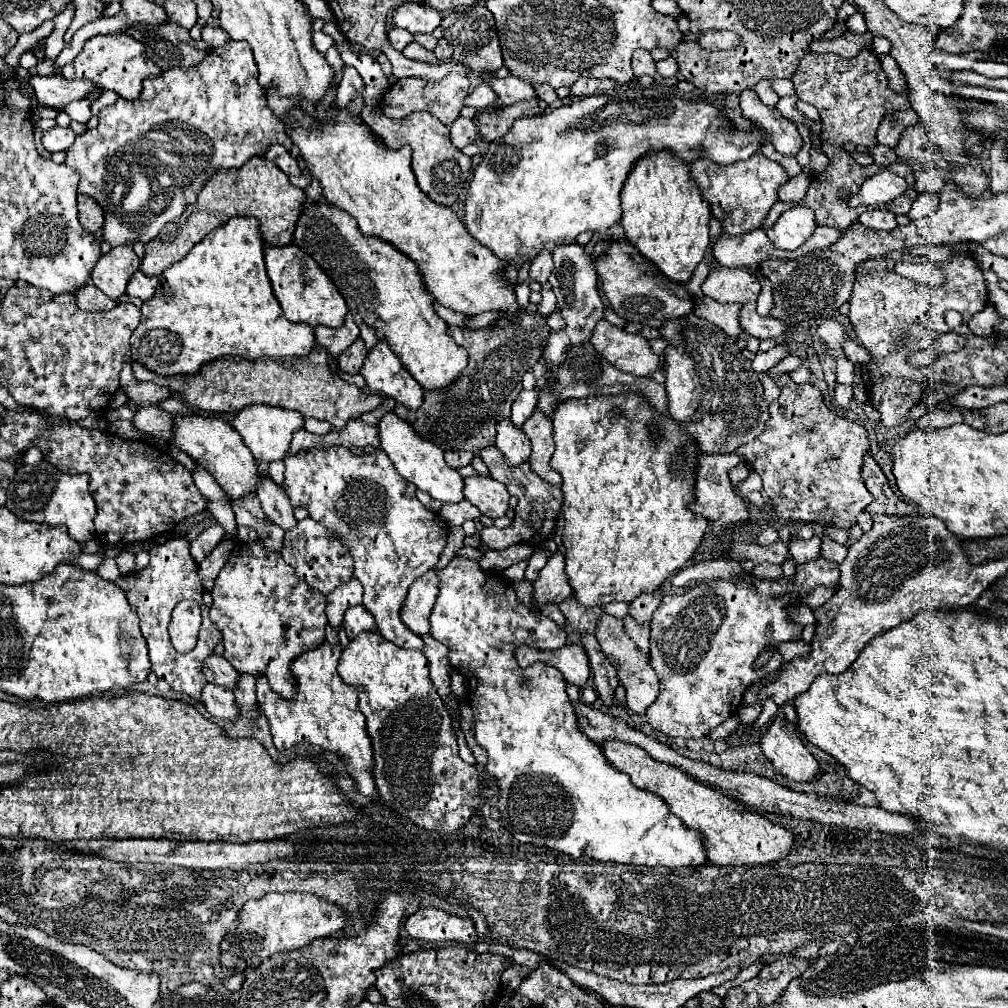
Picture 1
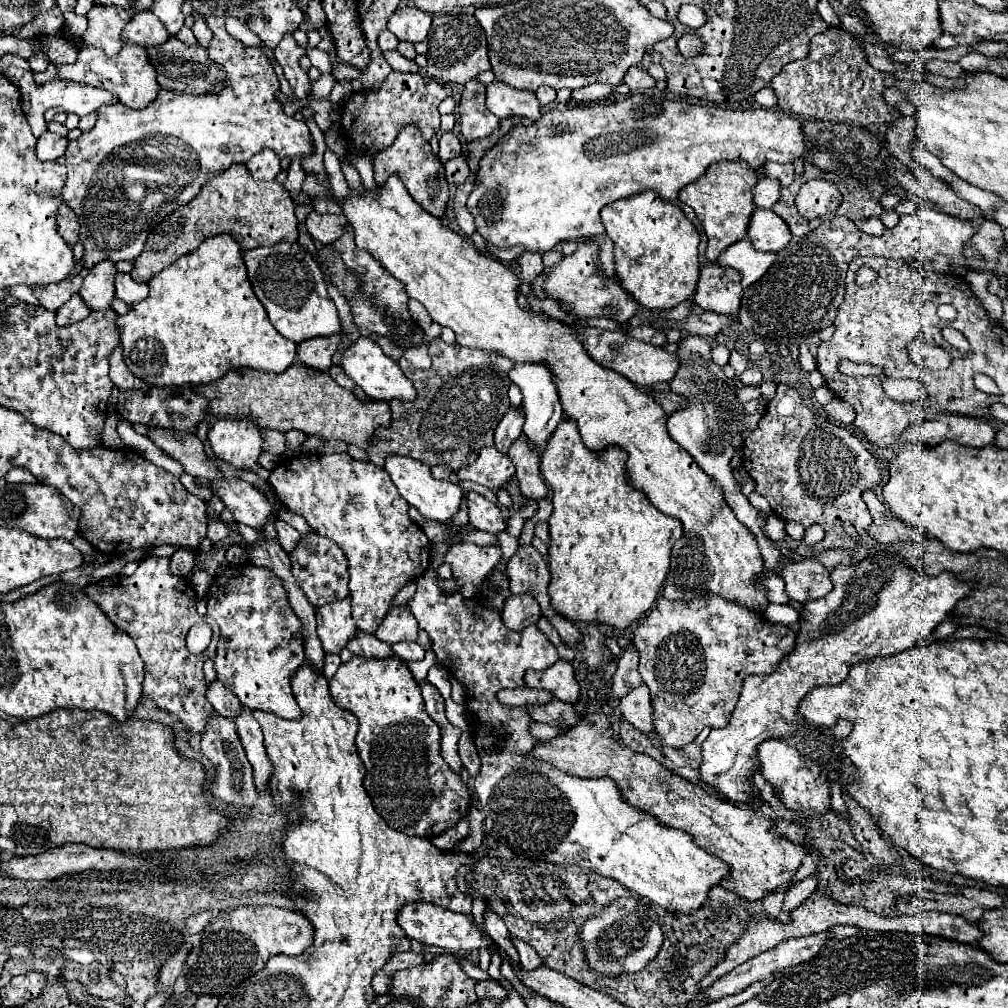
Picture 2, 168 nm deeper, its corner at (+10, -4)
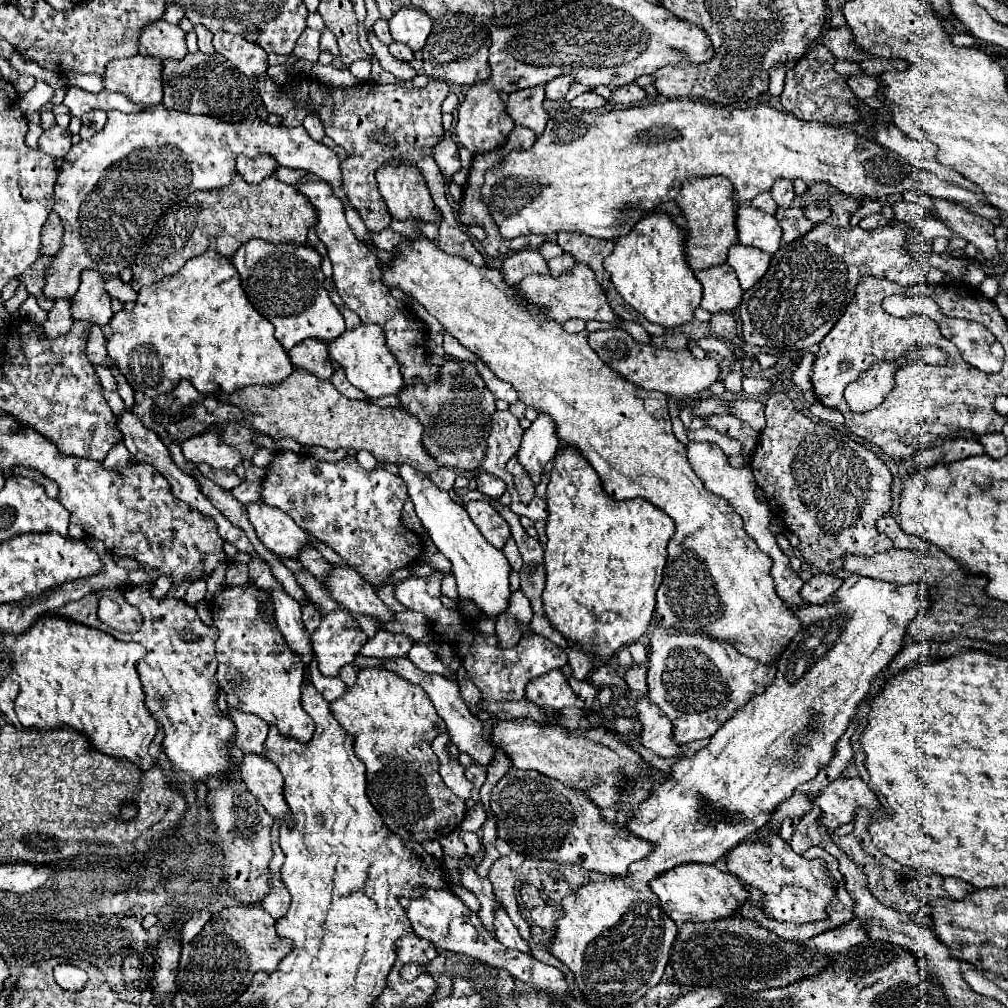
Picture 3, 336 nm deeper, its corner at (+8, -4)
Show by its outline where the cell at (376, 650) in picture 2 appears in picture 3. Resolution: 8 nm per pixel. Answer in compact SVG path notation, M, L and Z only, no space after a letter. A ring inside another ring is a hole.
M406 657L390 659L390 661L384 661L384 663L388 665L388 669L390 669L390 671L398 673L400 677L408 679L408 681L410 681L410 683L414 683L414 685L420 685L420 687L426 691L426 695L430 697L430 701L432 701L432 705L434 705L436 713L446 721L448 735L450 735L452 743L454 743L462 753L470 755L470 757L472 757L472 761L474 761L476 765L480 765L480 767L488 769L488 765L494 761L496 751L494 751L494 749L492 749L492 745L484 739L482 723L480 723L472 713L470 713L470 709L468 709L468 707L466 707L466 703L462 701L460 691L458 691L458 683L454 683L454 681L450 681L450 679L444 679L444 677L440 677L440 675L434 675L434 673L424 673L424 671L420 671L420 669L418 669L418 667L414 667L414 663L412 663L410 659L406 659Z

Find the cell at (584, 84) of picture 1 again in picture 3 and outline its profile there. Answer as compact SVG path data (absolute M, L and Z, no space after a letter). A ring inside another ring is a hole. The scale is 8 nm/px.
M588 91L588 93L578 95L572 101L572 105L578 107L578 109L582 109L582 111L596 111L596 109L602 109L606 105L606 99L600 97L600 95L596 95L594 91Z

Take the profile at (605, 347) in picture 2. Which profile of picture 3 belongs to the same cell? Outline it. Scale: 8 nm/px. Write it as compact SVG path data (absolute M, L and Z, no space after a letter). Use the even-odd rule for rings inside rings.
M624 329L594 331L588 335L588 345L598 353L598 357L608 363L616 373L620 373L630 383L636 383L648 391L662 391L674 399L694 397L696 393L708 389L712 383L720 381L720 367L712 357L696 359L688 349L672 351L654 345L642 345L634 341Z

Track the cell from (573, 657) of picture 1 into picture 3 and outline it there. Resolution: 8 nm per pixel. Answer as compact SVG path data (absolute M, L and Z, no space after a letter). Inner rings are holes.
M560 669L532 679L526 685L526 699L550 711L560 711L564 707L584 707L584 701L570 689Z

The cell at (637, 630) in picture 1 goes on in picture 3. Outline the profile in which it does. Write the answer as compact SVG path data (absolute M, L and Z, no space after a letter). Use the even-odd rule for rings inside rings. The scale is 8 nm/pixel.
M640 665L630 667L624 673L624 679L626 679L626 683L628 683L628 687L632 691L638 691L638 693L646 693L648 691L648 685L646 685L646 667L640 667Z

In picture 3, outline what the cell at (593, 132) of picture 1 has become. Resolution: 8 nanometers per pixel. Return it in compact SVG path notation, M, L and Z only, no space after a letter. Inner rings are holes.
M670 99L666 103L656 103L656 105L646 105L646 107L630 107L630 109L624 109L624 111L606 111L606 113L590 113L590 111L558 113L556 117L552 117L548 121L544 135L540 139L536 139L532 149L528 149L528 151L512 151L508 155L508 159L504 159L500 165L496 165L496 167L486 171L486 183L482 187L482 201L488 205L490 215L494 217L496 225L500 227L500 235L504 239L514 239L514 237L530 235L530 233L552 235L552 233L558 233L558 231L580 231L580 233L586 233L586 235L598 237L598 239L616 239L616 237L624 235L624 231L630 225L634 225L634 221L638 221L644 213L654 211L660 203L666 203L668 199L672 201L680 193L680 183L684 179L688 179L688 177L710 177L710 175L722 175L722 177L730 179L730 183L734 185L734 191L736 191L736 195L734 195L736 203L752 201L756 195L760 195L764 191L770 191L776 179L788 179L788 181L802 179L806 185L828 183L830 187L834 187L840 193L850 195L854 199L880 199L882 195L890 195L890 193L916 191L916 193L922 193L922 195L928 195L928 197L934 197L934 199L952 201L952 203L972 211L974 215L988 219L994 225L998 225L1002 221L1000 211L996 207L990 207L990 203L986 199L980 199L976 193L972 193L972 191L968 191L968 189L964 189L960 185L942 181L942 179L938 179L936 175L932 175L928 171L916 169L910 163L906 163L906 159L902 159L900 155L894 155L894 151L890 151L890 149L886 149L886 147L882 147L882 145L878 145L878 143L874 143L874 141L870 141L866 137L856 135L854 131L846 131L844 127L824 125L824 123L816 123L816 121L810 121L810 123L808 121L800 121L794 115L790 115L786 111L772 109L768 105L758 105L758 107L750 107L750 109L730 109L730 107L720 107L720 105L692 101L692 99Z

